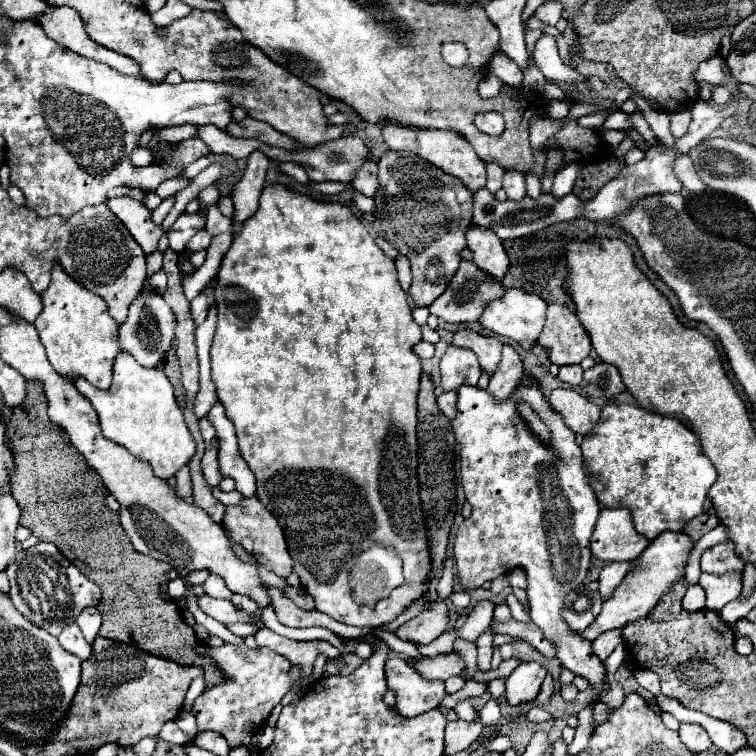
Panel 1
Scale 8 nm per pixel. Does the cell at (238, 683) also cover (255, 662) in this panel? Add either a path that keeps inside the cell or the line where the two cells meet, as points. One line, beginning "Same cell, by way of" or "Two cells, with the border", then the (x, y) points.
Same cell, by way of (248, 669)

